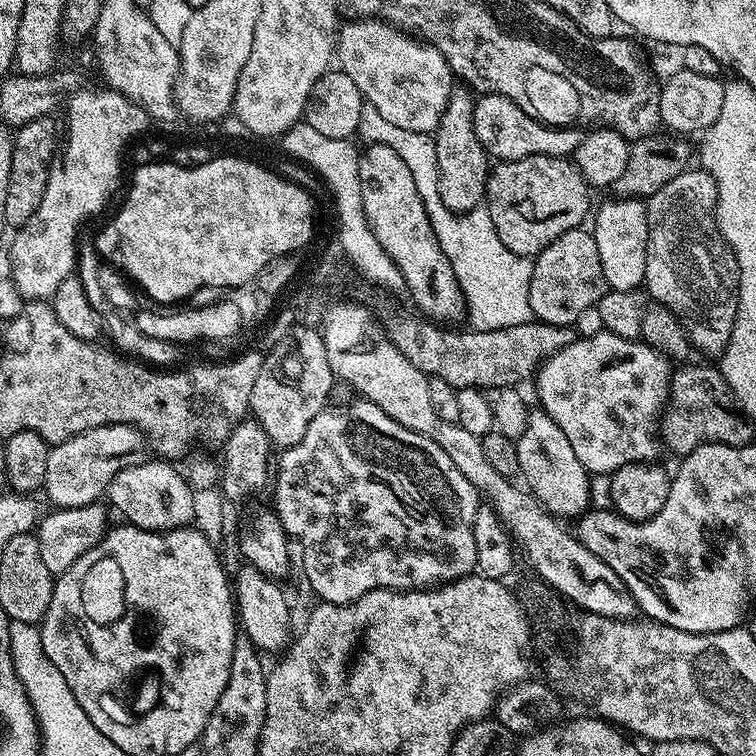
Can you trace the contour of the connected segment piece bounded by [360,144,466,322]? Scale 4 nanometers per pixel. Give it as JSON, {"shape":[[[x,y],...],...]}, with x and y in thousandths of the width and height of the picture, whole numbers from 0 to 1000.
{"shape":[[[488,190],[476,201],[479,267],[483,269],[483,286],[493,304],[495,315],[504,323],[505,329],[522,347],[534,368],[538,386],[545,389],[546,397],[557,407],[562,419],[577,426],[585,423],[614,423],[616,418],[614,385],[608,381],[606,368],[569,299],[569,288],[563,283],[563,272],[558,267],[558,257],[548,243],[548,234],[542,230],[537,214],[516,198],[509,190]]]}

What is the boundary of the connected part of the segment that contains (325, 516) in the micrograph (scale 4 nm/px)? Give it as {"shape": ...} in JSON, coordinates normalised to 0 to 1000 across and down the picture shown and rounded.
{"shape":[[[472,528],[472,534],[466,534],[462,540],[455,540],[451,545],[438,545],[430,542],[422,545],[415,553],[415,558],[410,558],[410,569],[405,569],[405,574],[399,579],[399,585],[394,585],[384,593],[374,594],[368,603],[368,619],[370,614],[370,626],[364,626],[362,640],[365,635],[365,668],[362,676],[365,684],[370,687],[370,693],[376,697],[376,702],[381,705],[388,716],[397,718],[397,730],[402,734],[402,762],[407,766],[407,772],[415,782],[423,787],[422,792],[430,799],[442,799],[446,796],[464,796],[472,794],[475,788],[481,788],[487,783],[493,783],[497,778],[516,778],[520,780],[565,780],[577,774],[597,772],[599,767],[608,767],[611,763],[620,761],[630,751],[630,717],[627,714],[627,680],[630,673],[635,671],[638,661],[632,655],[628,643],[620,638],[611,627],[611,622],[606,622],[606,616],[601,616],[601,611],[595,611],[595,601],[590,601],[590,595],[585,595],[585,590],[579,590],[579,585],[574,585],[569,579],[563,579],[558,574],[553,574],[548,569],[542,569],[537,563],[532,563],[521,553],[516,553],[500,537],[495,537],[488,529]]]}

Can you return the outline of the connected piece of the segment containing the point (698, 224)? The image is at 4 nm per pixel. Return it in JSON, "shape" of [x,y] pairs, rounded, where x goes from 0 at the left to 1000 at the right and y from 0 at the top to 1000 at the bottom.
{"shape":[[[906,225],[894,231],[890,238],[881,241],[881,246],[876,246],[876,251],[870,251],[866,257],[856,261],[857,271],[857,341],[854,347],[854,362],[852,364],[851,380],[854,382],[856,390],[861,393],[866,401],[881,405],[886,411],[894,414],[899,425],[905,427],[905,434],[910,438],[910,447],[917,462],[921,460],[926,466],[933,466],[937,471],[951,474],[958,470],[963,462],[963,454],[968,446],[971,437],[971,426],[974,425],[974,406],[976,405],[976,394],[979,393],[979,358],[976,357],[976,347],[974,337],[968,335],[968,327],[958,317],[958,311],[952,308],[952,300],[947,298],[947,242],[944,235],[937,228],[930,225]]]}

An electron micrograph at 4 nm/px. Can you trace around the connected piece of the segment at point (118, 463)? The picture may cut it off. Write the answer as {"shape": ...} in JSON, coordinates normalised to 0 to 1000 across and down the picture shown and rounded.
{"shape":[[[136,561],[128,566],[114,569],[102,577],[94,577],[87,585],[70,587],[65,591],[61,606],[61,627],[58,628],[57,655],[63,655],[63,661],[74,672],[107,672],[115,667],[128,665],[142,652],[148,634],[163,619],[175,614],[184,614],[192,607],[193,578],[177,563],[171,561]]]}

